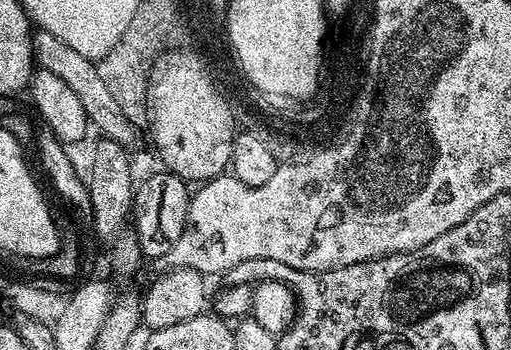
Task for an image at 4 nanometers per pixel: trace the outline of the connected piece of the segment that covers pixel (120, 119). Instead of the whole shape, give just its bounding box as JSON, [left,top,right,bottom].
[31,28,135,149]

